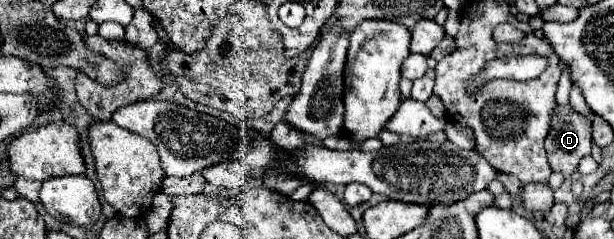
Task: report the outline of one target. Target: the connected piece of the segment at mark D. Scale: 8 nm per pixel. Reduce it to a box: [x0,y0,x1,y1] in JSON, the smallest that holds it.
[545,105,593,179]

